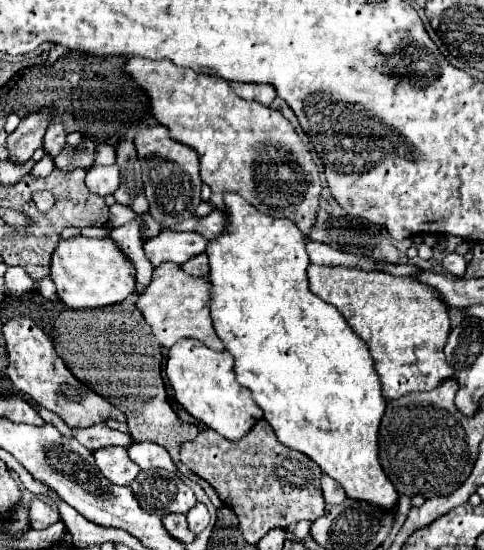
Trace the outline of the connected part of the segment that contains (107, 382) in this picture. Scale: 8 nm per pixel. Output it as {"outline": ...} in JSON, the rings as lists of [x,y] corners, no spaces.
{"outline":[[[129,296],[121,304],[113,304],[107,308],[61,312],[55,322],[53,342],[57,346],[57,352],[65,360],[65,364],[89,388],[95,388],[97,384],[101,384],[103,396],[109,398],[111,402],[115,402],[121,396],[127,396],[129,412],[125,412],[125,416],[127,416],[127,426],[131,436],[137,442],[155,442],[163,446],[179,470],[203,488],[217,509],[222,507],[217,492],[209,486],[209,483],[193,474],[180,461],[179,444],[183,444],[185,440],[193,440],[199,434],[199,430],[195,424],[181,422],[167,400],[165,384],[161,378],[161,360],[163,360],[161,344],[157,342],[149,324],[137,310],[135,296]]]}

